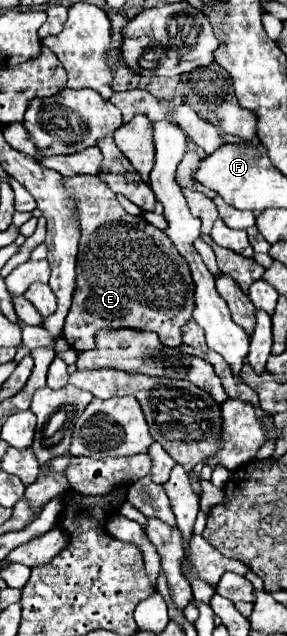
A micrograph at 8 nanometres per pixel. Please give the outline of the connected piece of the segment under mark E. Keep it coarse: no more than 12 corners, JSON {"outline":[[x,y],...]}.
{"outline":[[94,175],[80,209],[76,291],[62,335],[100,329],[182,343],[188,263]]}

